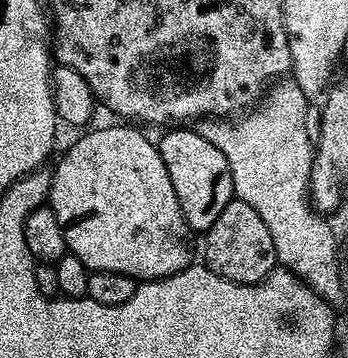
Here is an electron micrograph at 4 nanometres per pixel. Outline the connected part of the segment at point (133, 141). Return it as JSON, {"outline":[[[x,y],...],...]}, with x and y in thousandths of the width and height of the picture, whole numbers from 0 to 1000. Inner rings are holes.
{"outline":[[[336,346],[348,352],[302,352],[293,363],[267,363],[259,360],[253,369],[259,374],[244,374],[233,388],[224,391],[221,399],[213,402],[210,411],[201,413],[198,422],[190,425],[187,433],[175,441],[175,455],[164,464],[164,478],[155,472],[147,486],[147,506],[141,514],[141,550],[135,556],[138,573],[152,578],[152,589],[158,592],[158,603],[170,603],[170,626],[187,634],[187,684],[193,690],[195,707],[213,709],[218,721],[227,726],[239,726],[239,737],[259,754],[293,754],[296,760],[353,760],[353,771],[376,771],[379,777],[397,779],[405,788],[443,788],[451,777],[477,777],[480,771],[491,771],[494,765],[511,765],[526,749],[537,749],[549,737],[549,723],[543,721],[555,709],[555,687],[543,679],[543,662],[549,662],[549,645],[543,640],[543,628],[532,620],[532,606],[526,603],[526,581],[514,581],[514,559],[503,550],[503,525],[491,517],[491,492],[480,492],[480,458],[468,458],[468,436],[457,436],[457,425],[451,422],[451,399],[434,383],[425,385],[417,374],[402,374],[399,366],[391,363],[397,355],[382,346]]]}

